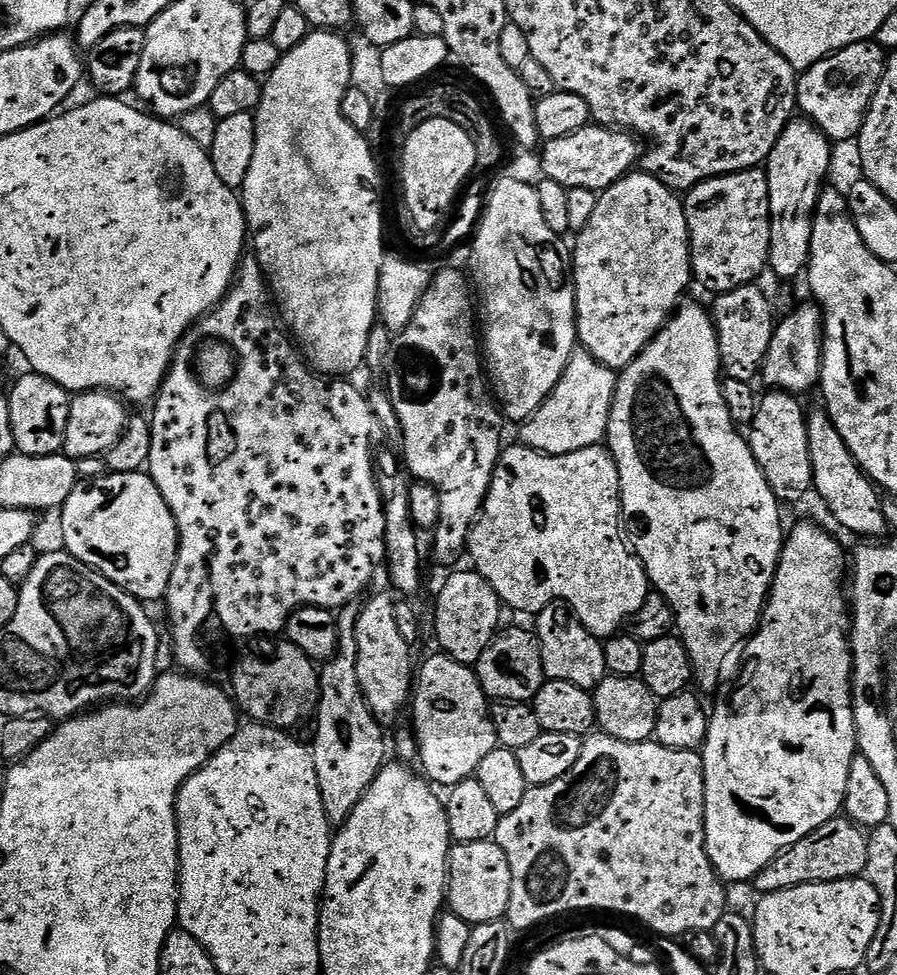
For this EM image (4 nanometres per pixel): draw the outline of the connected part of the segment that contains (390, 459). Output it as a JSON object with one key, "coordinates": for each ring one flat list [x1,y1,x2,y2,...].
{"coordinates":[[388,446,377,447,372,462,376,485,384,498,386,518,386,569,392,584,401,592,401,597,416,598,424,584,424,560,420,557,418,529,410,514,410,477,401,457]]}

